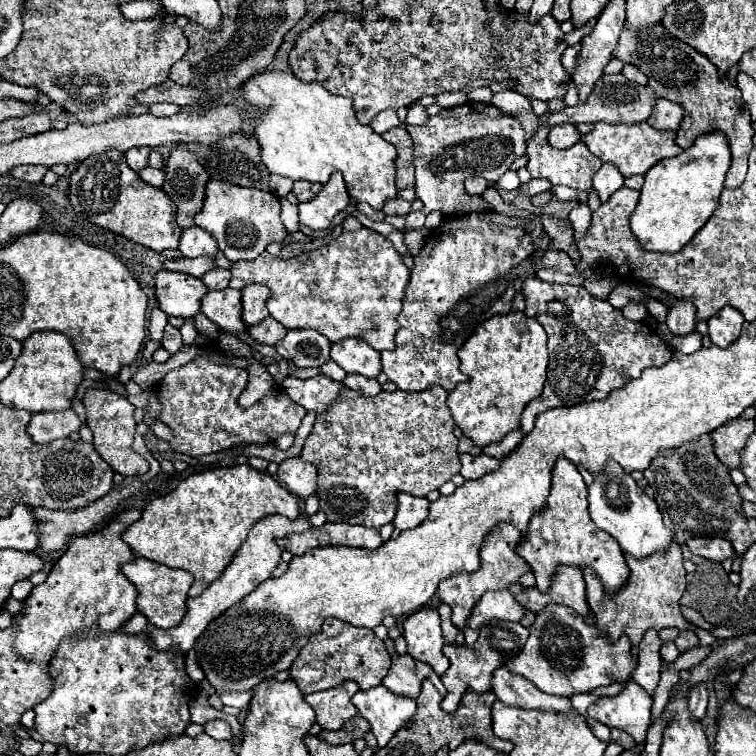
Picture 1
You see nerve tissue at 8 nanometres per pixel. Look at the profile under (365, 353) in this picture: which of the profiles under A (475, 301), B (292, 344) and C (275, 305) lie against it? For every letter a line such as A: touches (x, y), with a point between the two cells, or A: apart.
A: touches (380, 361)
B: touches (329, 350)
C: touches (359, 338)

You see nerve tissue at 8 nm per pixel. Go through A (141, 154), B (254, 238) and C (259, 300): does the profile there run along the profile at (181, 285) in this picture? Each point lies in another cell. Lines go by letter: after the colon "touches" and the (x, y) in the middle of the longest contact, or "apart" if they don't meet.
A: apart
B: apart
C: apart

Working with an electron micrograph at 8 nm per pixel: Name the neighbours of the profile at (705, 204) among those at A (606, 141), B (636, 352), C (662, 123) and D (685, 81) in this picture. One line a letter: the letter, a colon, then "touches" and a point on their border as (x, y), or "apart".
A: touches (662, 159)
B: apart
C: apart
D: touches (728, 147)

